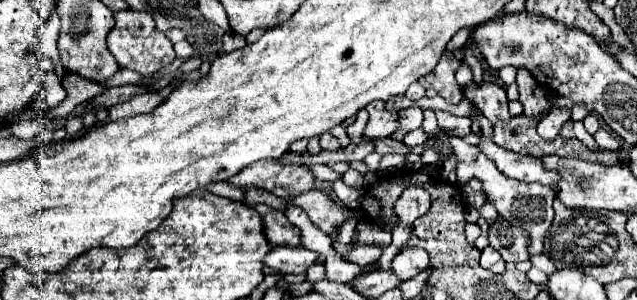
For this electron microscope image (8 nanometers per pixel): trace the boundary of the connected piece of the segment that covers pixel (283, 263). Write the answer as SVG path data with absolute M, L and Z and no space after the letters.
M274 247L268 253L268 259L264 259L264 265L272 267L282 275L286 273L300 275L300 273L306 273L306 269L310 269L318 257L320 253L304 247Z

